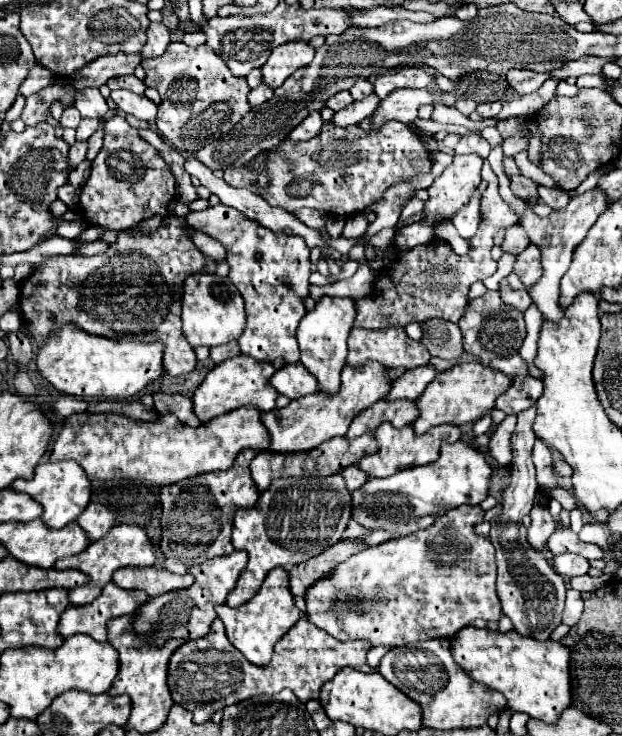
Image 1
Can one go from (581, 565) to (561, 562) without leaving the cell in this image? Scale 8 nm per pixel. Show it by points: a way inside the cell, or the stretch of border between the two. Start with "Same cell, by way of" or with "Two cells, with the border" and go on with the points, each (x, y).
Same cell, by way of (571, 565)

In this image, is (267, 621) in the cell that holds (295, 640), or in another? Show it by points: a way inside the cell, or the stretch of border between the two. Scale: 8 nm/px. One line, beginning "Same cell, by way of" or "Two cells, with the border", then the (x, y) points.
Two cells, with the border (217, 617), (223, 621), (229, 642), (251, 664), (265, 667), (270, 664), (276, 643), (303, 616)

